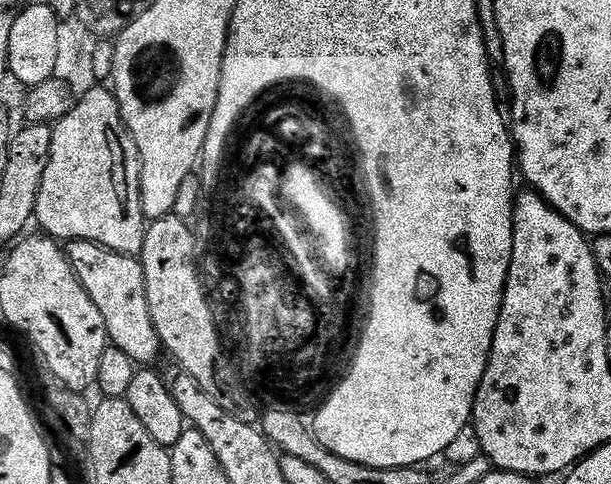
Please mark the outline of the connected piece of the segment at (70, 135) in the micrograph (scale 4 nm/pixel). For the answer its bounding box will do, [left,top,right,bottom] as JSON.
[35,87,147,255]

